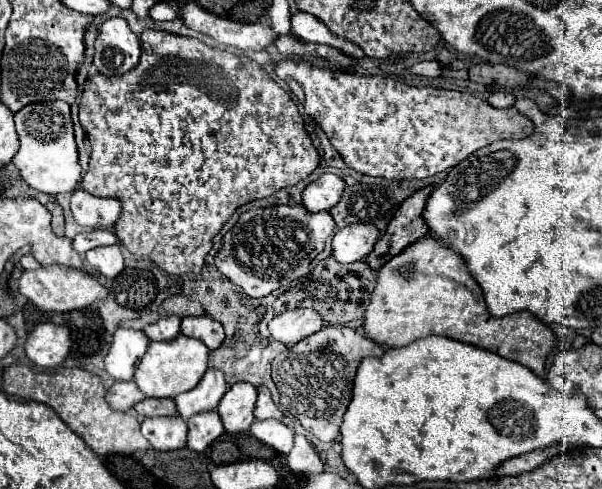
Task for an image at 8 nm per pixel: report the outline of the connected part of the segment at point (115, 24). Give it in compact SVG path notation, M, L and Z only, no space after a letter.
M121 17L107 19L99 29L95 41L95 67L99 73L113 77L125 75L139 65L141 43L139 37L129 29L127 21Z

